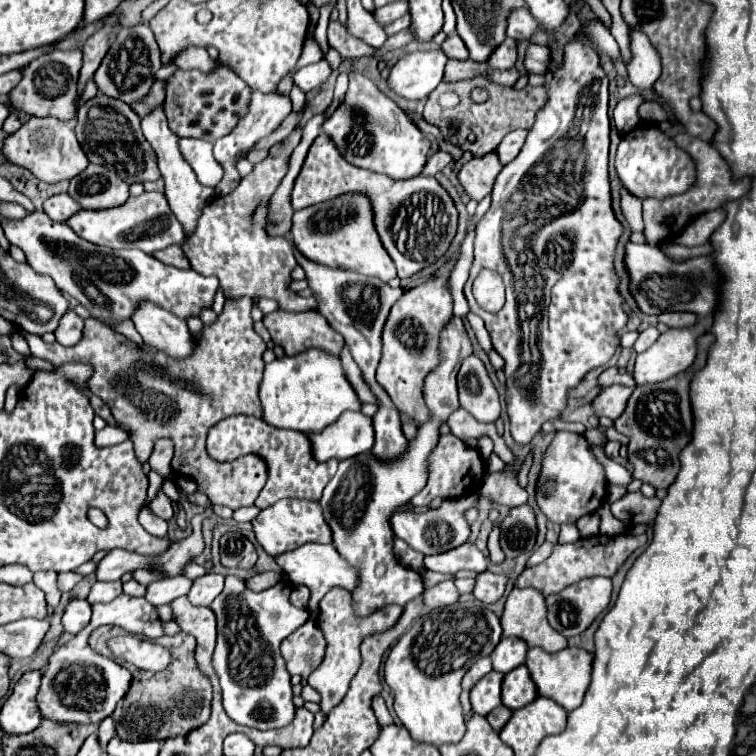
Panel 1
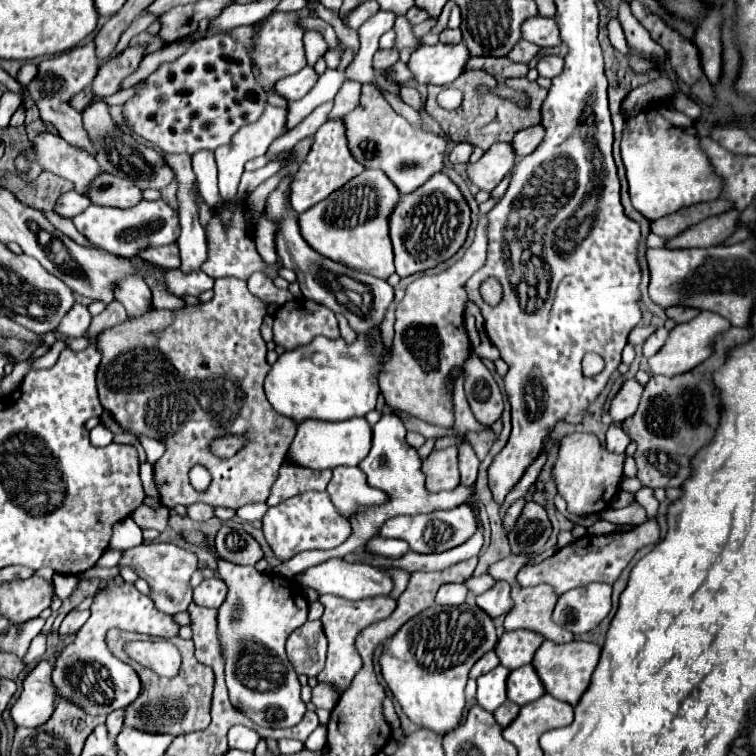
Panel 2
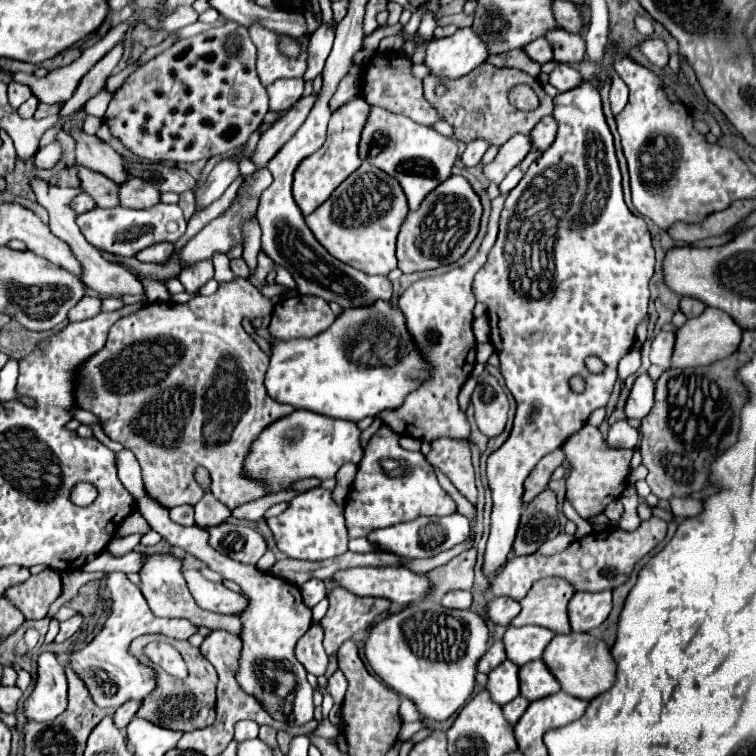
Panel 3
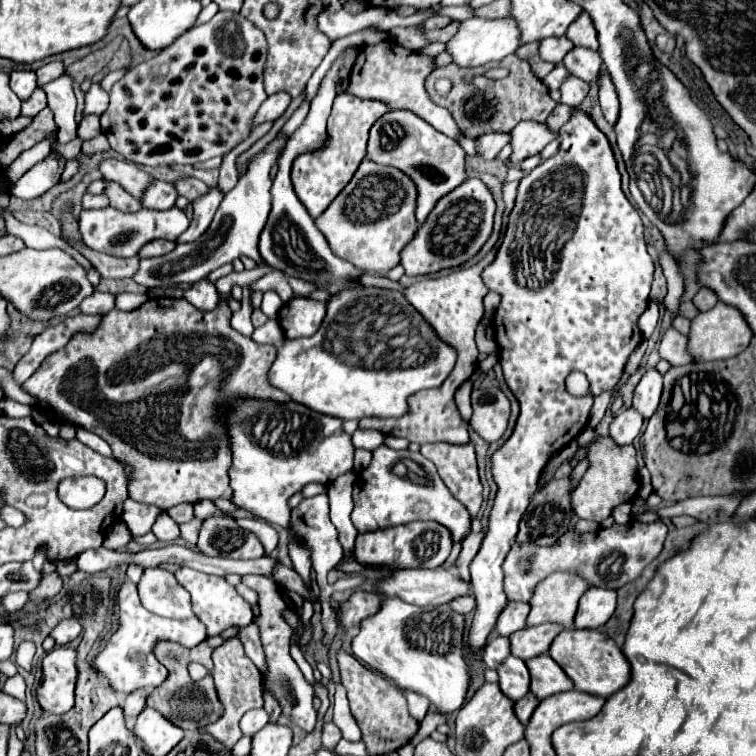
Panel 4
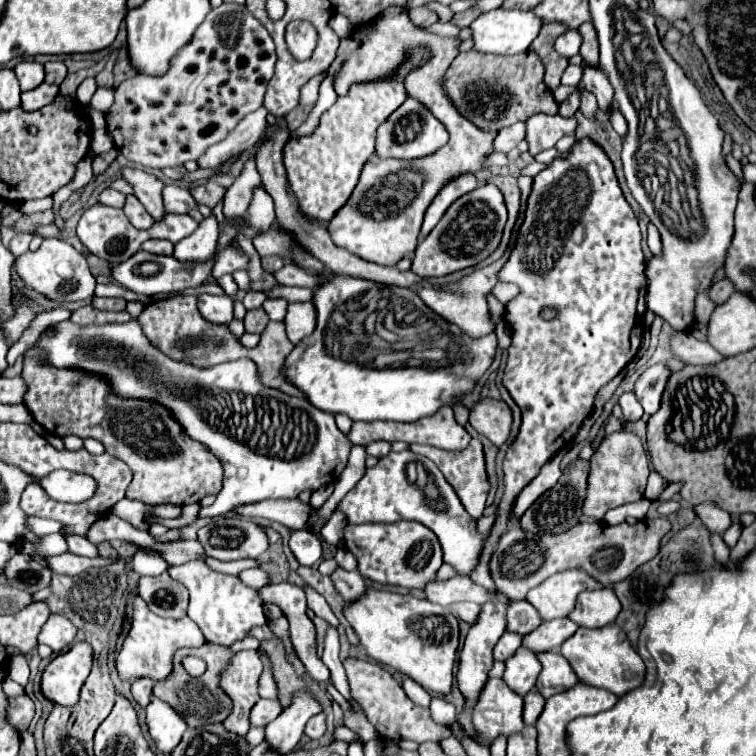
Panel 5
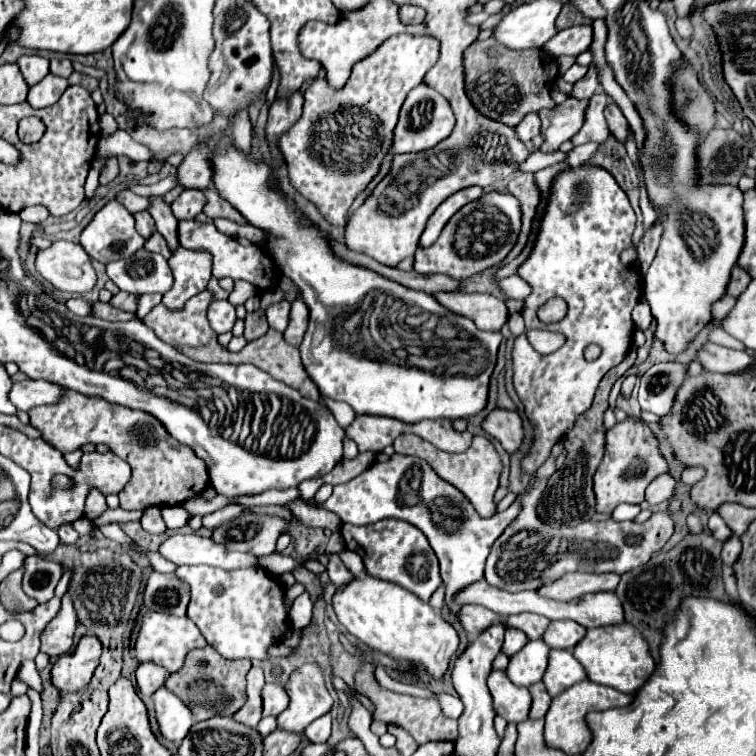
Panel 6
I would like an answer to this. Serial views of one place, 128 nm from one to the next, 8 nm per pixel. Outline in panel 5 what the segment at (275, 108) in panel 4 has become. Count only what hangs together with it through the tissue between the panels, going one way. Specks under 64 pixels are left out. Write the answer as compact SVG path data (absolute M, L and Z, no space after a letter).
M262 106L256 112L242 118L240 124L220 144L214 144L212 148L208 148L208 152L204 156L200 156L200 160L198 160L200 168L214 168L220 162L226 162L228 158L232 158L234 154L242 154L246 148L250 148L266 130L268 114L270 112Z

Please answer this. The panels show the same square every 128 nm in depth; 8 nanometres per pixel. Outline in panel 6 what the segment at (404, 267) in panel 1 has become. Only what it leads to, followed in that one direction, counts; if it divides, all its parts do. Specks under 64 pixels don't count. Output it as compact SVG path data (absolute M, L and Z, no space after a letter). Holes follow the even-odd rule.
M392 36L388 38L368 60L360 60L356 68L352 68L348 86L342 90L328 88L326 78L316 78L312 86L304 94L304 112L296 128L292 132L286 132L278 140L278 148L286 160L290 184L308 200L312 202L318 212L334 226L344 226L348 218L348 210L356 198L356 194L372 180L372 176L378 172L382 158L388 154L388 144L392 144L392 128L396 126L400 106L408 92L418 86L424 78L424 74L436 64L438 60L438 40L428 36ZM348 158L362 158L360 164L350 164ZM486 192L478 200L466 204L464 208L460 208L448 220L448 224L440 232L438 240L430 248L424 248L422 252L416 252L414 270L420 272L420 274L446 274L446 276L456 278L456 280L468 278L472 274L478 274L478 272L502 262L506 258L506 254L512 250L512 246L518 238L518 232L520 232L520 206L518 206L518 200L512 194L506 194L506 192Z

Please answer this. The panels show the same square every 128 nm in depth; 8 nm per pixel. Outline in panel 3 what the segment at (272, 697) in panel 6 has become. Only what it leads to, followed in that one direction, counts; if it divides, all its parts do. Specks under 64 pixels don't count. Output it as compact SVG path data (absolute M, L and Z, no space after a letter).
M240 720L236 724L236 732L234 732L234 740L242 742L242 740L250 740L258 736L258 724L252 720Z

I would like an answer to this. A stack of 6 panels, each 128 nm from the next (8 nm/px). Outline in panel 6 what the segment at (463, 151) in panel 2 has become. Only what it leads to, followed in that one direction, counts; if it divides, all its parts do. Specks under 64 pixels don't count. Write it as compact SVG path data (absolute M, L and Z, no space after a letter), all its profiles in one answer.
M526 114L522 118L522 122L514 130L516 130L518 140L528 144L540 132L540 118L538 118L538 114Z

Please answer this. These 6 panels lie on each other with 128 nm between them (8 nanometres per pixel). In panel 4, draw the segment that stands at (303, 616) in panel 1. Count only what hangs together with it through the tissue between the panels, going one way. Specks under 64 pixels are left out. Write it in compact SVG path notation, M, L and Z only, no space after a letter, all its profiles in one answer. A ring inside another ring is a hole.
M160 512L154 526L152 526L152 532L156 534L158 540L162 542L174 542L176 538L180 538L180 526L166 514L166 512ZM248 574L248 576L242 576L242 584L246 584L248 588L258 592L258 616L254 616L254 624L260 630L260 640L262 640L264 658L266 658L266 670L262 674L262 686L268 688L268 692L272 692L272 696L276 698L276 702L282 708L282 714L290 716L292 724L300 726L304 732L312 732L314 726L316 726L316 710L312 706L314 688L304 678L304 674L300 672L294 658L290 656L290 640L294 636L294 628L284 618L284 610L288 610L288 604L284 600L284 592L268 576Z

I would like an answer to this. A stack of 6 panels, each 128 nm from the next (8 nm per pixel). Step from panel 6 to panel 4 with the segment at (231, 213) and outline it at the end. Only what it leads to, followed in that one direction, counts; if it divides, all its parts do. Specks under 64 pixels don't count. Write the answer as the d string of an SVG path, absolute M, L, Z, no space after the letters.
M180 178L180 180L174 182L174 188L180 196L188 198L190 202L208 190L208 186L202 180L196 180L196 178Z

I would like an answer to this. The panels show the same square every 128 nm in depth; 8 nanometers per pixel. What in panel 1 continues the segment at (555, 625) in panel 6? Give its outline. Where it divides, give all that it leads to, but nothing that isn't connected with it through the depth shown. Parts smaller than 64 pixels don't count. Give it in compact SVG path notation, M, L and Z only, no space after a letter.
M502 638L500 644L494 648L494 652L490 654L492 668L496 672L506 674L506 672L514 670L516 666L524 664L526 652L528 652L528 646L524 644L524 640L518 640L518 638Z

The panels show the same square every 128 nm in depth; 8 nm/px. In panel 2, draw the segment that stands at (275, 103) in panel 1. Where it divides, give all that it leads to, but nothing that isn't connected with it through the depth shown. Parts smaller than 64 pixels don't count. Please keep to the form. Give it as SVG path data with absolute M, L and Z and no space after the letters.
M266 104L262 116L254 122L254 124L246 124L244 128L240 128L234 136L230 144L224 144L220 148L214 150L216 156L216 164L218 164L218 188L220 188L220 196L224 202L230 202L236 198L238 192L238 184L240 184L240 176L244 172L244 164L256 156L264 156L268 146L280 138L282 134L288 132L286 128L286 118L288 118L288 110L286 108L276 108Z

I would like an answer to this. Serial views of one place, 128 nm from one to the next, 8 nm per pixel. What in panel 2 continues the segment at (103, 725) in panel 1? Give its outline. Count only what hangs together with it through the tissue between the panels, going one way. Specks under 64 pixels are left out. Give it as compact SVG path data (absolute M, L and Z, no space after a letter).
M116 710L112 714L106 716L106 728L108 728L108 736L116 738L118 732L122 730L122 720L124 720L124 710Z

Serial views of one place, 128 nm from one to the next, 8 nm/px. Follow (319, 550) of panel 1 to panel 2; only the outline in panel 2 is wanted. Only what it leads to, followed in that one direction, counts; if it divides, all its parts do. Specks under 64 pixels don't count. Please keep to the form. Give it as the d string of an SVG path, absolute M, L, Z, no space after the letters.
M328 558L326 562L306 568L304 572L296 574L294 580L300 582L304 588L316 590L320 596L334 594L334 596L344 596L348 600L362 600L362 598L370 598L370 596L378 596L378 594L390 594L390 590L392 590L392 580L384 572L380 572L378 568L374 568L370 564L346 562L344 558Z

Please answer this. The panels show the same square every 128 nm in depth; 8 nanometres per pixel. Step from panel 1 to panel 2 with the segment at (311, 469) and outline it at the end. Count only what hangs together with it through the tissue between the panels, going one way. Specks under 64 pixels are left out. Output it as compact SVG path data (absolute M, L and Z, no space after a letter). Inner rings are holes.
M226 434L226 436L216 436L210 444L210 450L218 458L232 458L246 444L248 444L248 438L244 434ZM284 460L266 504L269 507L276 506L286 498L302 492L310 492L310 490L322 492L326 490L326 484L330 482L330 478L332 478L332 470L310 470L290 460Z

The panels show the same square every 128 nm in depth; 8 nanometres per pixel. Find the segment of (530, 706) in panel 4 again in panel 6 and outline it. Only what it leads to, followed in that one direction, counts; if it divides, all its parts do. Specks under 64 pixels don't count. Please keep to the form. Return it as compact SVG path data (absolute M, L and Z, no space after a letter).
M532 684L532 688L528 688L530 694L532 694L532 708L530 708L530 718L536 720L536 718L544 718L548 708L550 708L550 702L552 698L548 696L544 684Z

